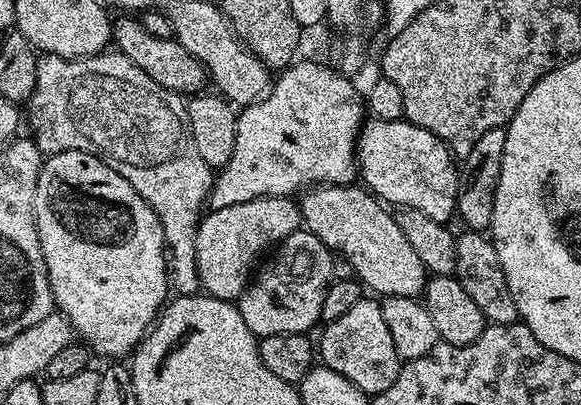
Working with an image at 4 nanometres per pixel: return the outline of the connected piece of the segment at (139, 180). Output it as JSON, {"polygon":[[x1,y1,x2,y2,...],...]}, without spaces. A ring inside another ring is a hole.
{"polygon":[[117,49,81,59,44,54,37,65,33,93,25,104,25,119,31,122,30,138,44,156,69,150,98,155,137,189,161,221,174,290,190,292,197,283,195,238,211,191,213,169,201,161,191,140,184,96,157,85]]}

